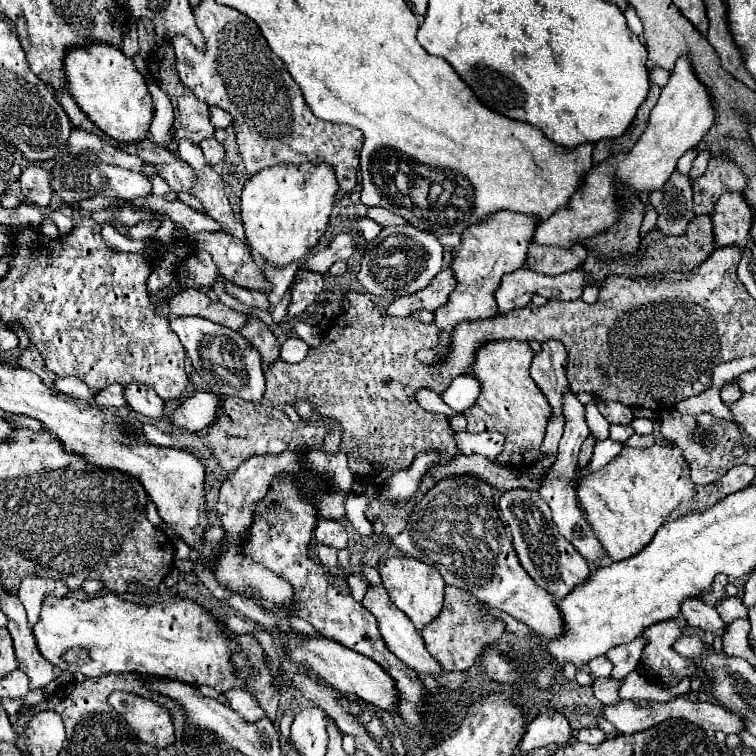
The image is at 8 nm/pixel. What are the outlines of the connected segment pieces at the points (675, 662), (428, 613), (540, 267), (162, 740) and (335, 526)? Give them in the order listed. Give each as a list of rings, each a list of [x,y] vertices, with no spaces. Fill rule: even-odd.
[[[682,618],[664,620],[664,624],[656,624],[656,628],[648,628],[648,632],[644,632],[646,646],[640,666],[644,668],[644,676],[650,682],[670,688],[676,686],[678,680],[696,674],[698,666],[672,650],[672,644],[682,634],[684,624],[686,622]]]
[[[388,558],[384,564],[380,564],[378,568],[384,588],[388,590],[394,606],[398,606],[416,626],[416,630],[420,630],[424,624],[428,624],[430,620],[434,620],[440,610],[442,610],[442,596],[444,596],[444,580],[442,576],[436,572],[436,568],[420,562],[420,560],[412,560],[412,558]]]
[[[530,244],[526,266],[540,274],[558,276],[558,274],[580,268],[584,260],[586,260],[586,248],[582,244],[576,244],[576,248],[572,248],[572,250],[542,248],[542,246]]]
[[[132,692],[112,694],[110,704],[126,718],[130,728],[134,728],[138,738],[148,746],[162,750],[176,742],[172,714],[166,706],[160,706],[154,700],[146,700]]]
[[[320,518],[318,526],[314,530],[314,538],[318,544],[326,544],[332,548],[346,548],[348,542],[348,534],[342,522],[338,520],[330,520],[330,518]]]

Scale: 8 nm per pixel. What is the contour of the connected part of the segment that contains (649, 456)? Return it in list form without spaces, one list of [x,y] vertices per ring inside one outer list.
[[[654,444],[650,448],[624,446],[608,466],[596,472],[586,472],[586,466],[580,468],[578,500],[596,538],[614,562],[638,554],[668,520],[676,520],[692,512],[704,512],[722,498],[722,488],[712,484],[698,488],[692,484],[688,462],[680,448],[672,444]]]

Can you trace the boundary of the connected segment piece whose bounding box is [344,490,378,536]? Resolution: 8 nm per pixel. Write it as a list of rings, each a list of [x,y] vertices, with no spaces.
[[[368,490],[364,494],[350,494],[344,502],[344,508],[346,508],[346,520],[350,520],[350,524],[354,526],[356,532],[360,532],[362,536],[372,536],[372,524],[368,522],[366,518],[366,510],[368,510],[368,504],[370,500],[374,500],[378,494]]]

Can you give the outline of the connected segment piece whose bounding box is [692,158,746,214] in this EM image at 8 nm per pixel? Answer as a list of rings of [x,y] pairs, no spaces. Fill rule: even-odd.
[[[714,158],[692,188],[696,190],[696,214],[712,214],[716,200],[724,192],[742,192],[746,188],[746,176],[736,164],[728,164],[724,158]]]

